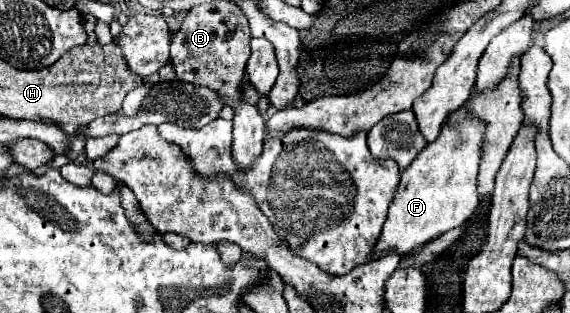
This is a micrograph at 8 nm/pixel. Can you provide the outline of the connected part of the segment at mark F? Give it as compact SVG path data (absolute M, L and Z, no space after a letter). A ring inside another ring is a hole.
M465 108L451 114L451 120L443 126L439 138L431 142L417 156L417 160L413 160L413 166L409 166L409 170L401 174L401 182L389 206L383 232L373 248L373 254L369 256L375 256L379 252L407 256L471 218L479 204L477 170L481 156L481 138L483 122L471 118Z

